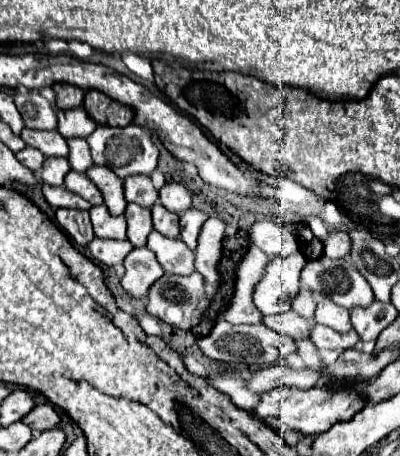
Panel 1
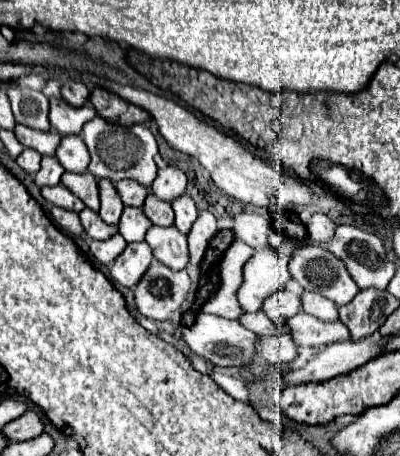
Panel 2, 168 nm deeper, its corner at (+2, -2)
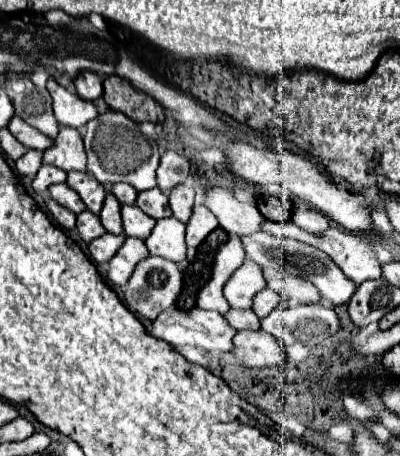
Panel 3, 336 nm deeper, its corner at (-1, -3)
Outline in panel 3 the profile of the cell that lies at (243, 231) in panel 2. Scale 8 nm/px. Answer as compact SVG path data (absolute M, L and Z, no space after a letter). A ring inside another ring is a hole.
M208 187L204 193L204 205L218 217L220 227L234 235L250 235L260 229L264 217L252 203L240 203L230 189Z

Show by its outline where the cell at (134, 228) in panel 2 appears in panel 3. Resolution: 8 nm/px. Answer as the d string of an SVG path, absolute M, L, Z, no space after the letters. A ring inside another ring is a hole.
M122 205L122 223L124 223L124 233L146 239L152 233L152 227L156 221L148 215L144 215L136 205Z

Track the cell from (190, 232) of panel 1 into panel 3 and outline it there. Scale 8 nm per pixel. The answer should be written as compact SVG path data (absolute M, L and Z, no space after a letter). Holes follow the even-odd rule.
M176 185L172 191L170 191L170 209L172 209L172 215L186 223L192 215L192 205L194 205L194 189L188 187L188 185Z

